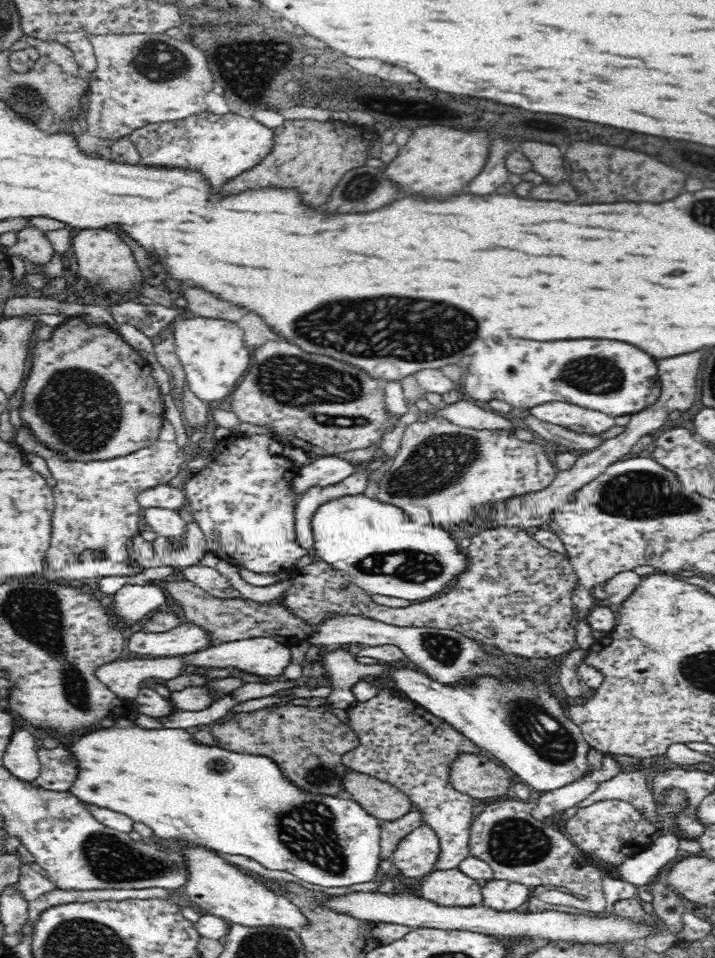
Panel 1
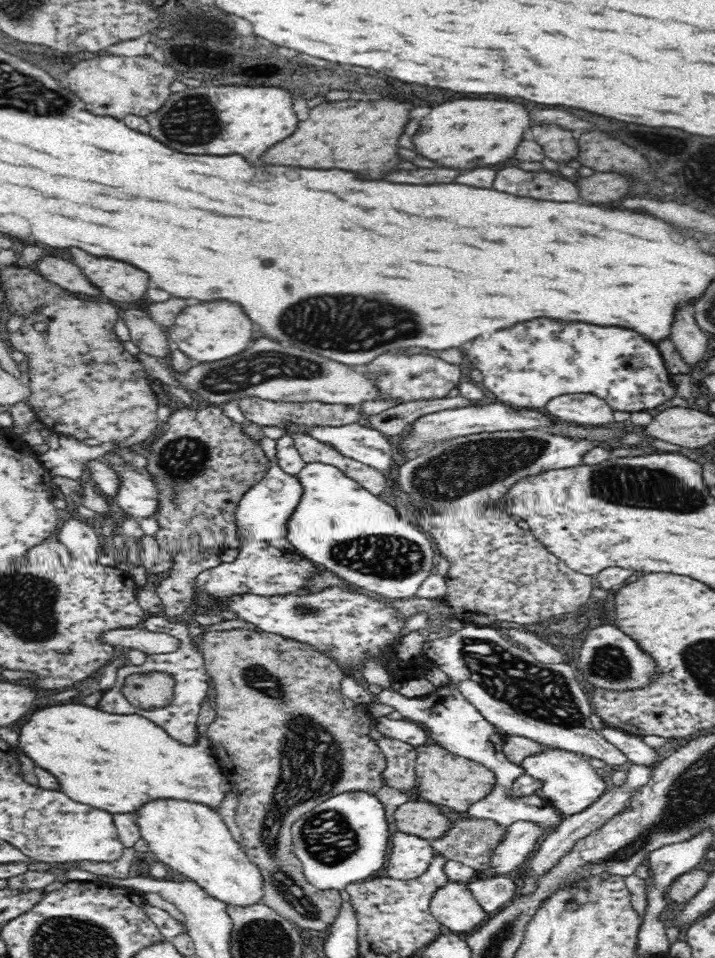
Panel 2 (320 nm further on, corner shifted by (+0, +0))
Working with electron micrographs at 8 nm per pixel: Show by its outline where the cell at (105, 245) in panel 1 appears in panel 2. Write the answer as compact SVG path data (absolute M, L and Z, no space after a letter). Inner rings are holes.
M72 246L68 254L84 276L98 288L100 295L108 300L118 303L138 301L148 288L148 274L128 262L96 258L76 246Z

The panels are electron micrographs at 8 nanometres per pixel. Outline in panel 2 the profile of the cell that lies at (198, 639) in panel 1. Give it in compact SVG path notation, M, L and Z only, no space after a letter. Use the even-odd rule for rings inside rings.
M144 625L106 632L102 639L108 641L110 645L120 644L126 648L126 651L140 650L147 656L171 653L179 647L179 640L174 636L164 632L150 632Z

